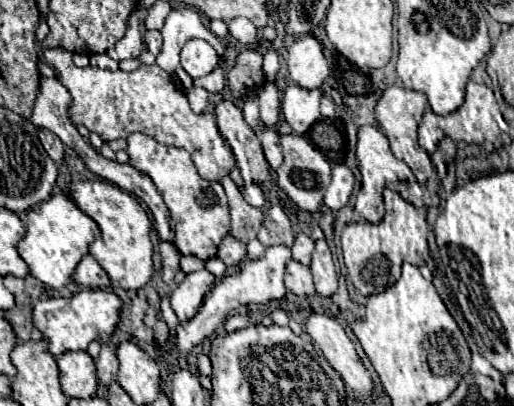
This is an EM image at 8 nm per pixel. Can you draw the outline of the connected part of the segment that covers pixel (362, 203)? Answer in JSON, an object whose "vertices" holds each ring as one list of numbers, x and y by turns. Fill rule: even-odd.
{"vertices":[[363,125,359,127,359,141,357,141,357,161,359,161,359,171,361,171,361,189,355,199,355,209,369,221,369,223,379,223,383,219,385,207,383,207,383,189,387,183,393,181,409,181,413,179,413,173,409,165,401,159,397,159,391,149,387,137,373,125]]}

